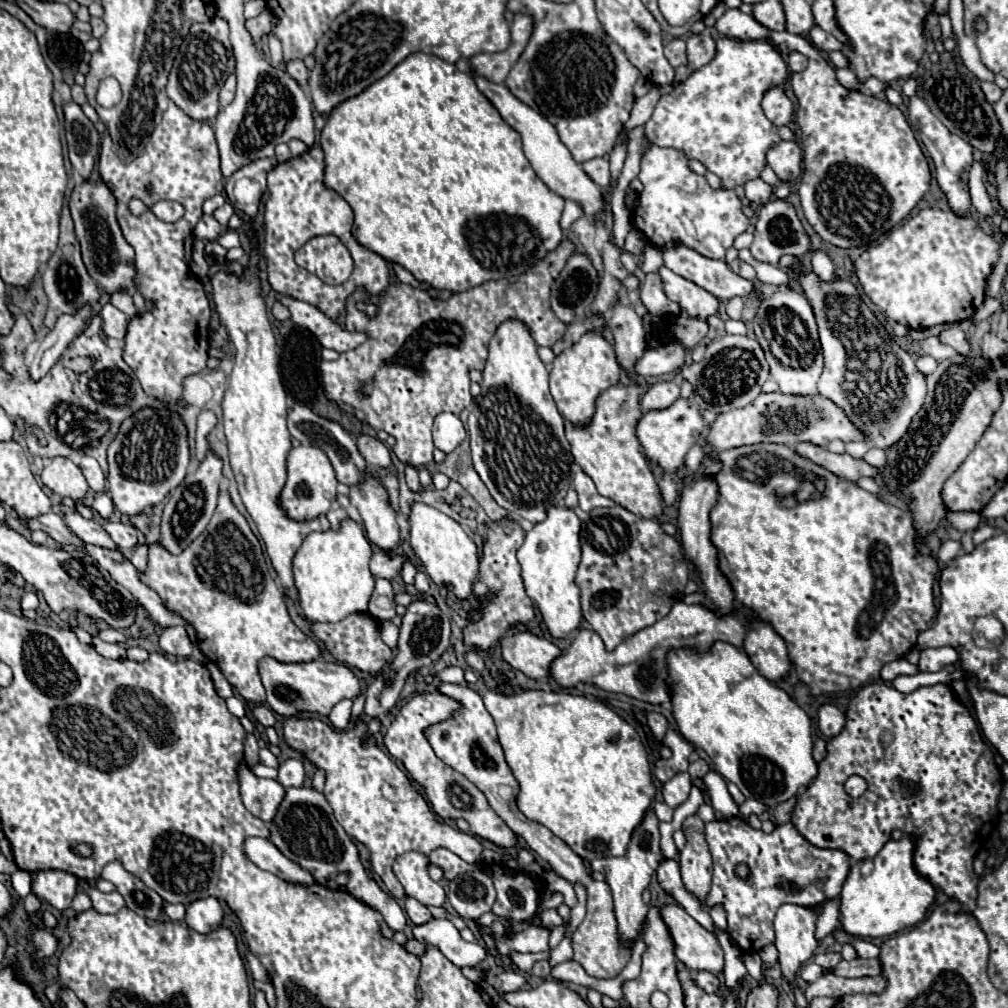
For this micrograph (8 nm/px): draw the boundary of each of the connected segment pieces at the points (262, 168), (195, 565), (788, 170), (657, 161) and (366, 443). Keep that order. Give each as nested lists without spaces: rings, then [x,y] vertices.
[[[264,158],[264,160],[252,162],[252,164],[240,168],[238,172],[234,172],[234,174],[226,180],[226,184],[234,184],[234,182],[240,180],[240,178],[252,178],[252,180],[256,180],[256,182],[262,186],[262,190],[264,190],[264,188],[266,188],[266,172],[272,170],[276,164],[278,164],[276,158]]]
[[[228,490],[220,492],[220,506],[216,508],[208,528],[200,534],[182,554],[170,554],[160,540],[154,542],[148,550],[148,566],[146,572],[140,574],[140,580],[158,592],[158,596],[166,602],[168,608],[178,612],[184,620],[188,620],[198,636],[198,648],[202,654],[212,660],[226,680],[240,692],[240,696],[248,702],[264,704],[266,694],[258,676],[258,660],[264,656],[272,656],[280,662],[310,662],[320,658],[320,650],[312,638],[308,638],[288,616],[284,592],[272,580],[266,558],[262,554],[258,538],[252,534],[246,518],[232,504]]]
[[[778,142],[766,152],[768,166],[778,174],[780,180],[794,182],[800,176],[800,162],[802,162],[802,150],[796,142]]]
[[[650,146],[642,156],[638,178],[642,180],[644,190],[634,208],[634,226],[658,248],[664,248],[676,238],[706,258],[724,260],[734,238],[750,226],[748,218],[742,214],[742,202],[736,192],[712,190],[704,176],[698,176],[688,168],[688,158],[680,150]]]
[[[360,434],[356,438],[356,446],[358,446],[362,458],[366,460],[366,464],[378,466],[378,468],[390,468],[392,466],[390,450],[378,438],[372,438],[368,434]]]

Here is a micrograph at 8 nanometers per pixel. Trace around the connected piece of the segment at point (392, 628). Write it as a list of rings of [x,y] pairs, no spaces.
[[[382,622],[380,624],[380,634],[382,634],[382,640],[392,648],[392,650],[396,650],[398,648],[398,632],[400,632],[400,628],[396,626],[396,624],[392,624],[392,622]]]

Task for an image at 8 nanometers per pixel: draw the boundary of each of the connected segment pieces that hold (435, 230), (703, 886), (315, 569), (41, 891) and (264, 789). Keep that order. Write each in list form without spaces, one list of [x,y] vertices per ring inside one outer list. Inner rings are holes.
[[[416,52],[410,54],[404,62],[400,62],[390,74],[386,74],[382,80],[374,82],[366,94],[358,94],[350,98],[350,102],[342,102],[334,114],[328,116],[326,126],[320,136],[322,150],[326,156],[326,174],[324,182],[336,190],[354,210],[354,236],[362,246],[368,250],[380,254],[388,262],[402,264],[418,282],[424,282],[436,290],[450,290],[450,292],[466,292],[474,286],[480,286],[488,280],[502,280],[510,276],[520,276],[528,272],[534,264],[538,264],[542,258],[546,258],[552,250],[558,248],[558,244],[564,240],[562,228],[560,228],[560,216],[564,208],[564,198],[556,196],[546,184],[536,176],[530,162],[526,160],[522,152],[522,138],[520,134],[504,122],[500,112],[494,108],[494,104],[478,90],[474,78],[466,72],[460,72],[454,64],[448,64],[446,60],[434,56]]]
[[[688,816],[682,824],[682,832],[686,836],[686,846],[678,854],[682,882],[688,892],[702,900],[706,890],[710,890],[712,878],[712,856],[704,838],[704,822],[698,816]]]
[[[346,518],[340,522],[338,530],[326,530],[326,532],[312,532],[304,544],[298,548],[294,556],[294,582],[298,588],[300,596],[300,608],[304,612],[304,618],[308,622],[340,622],[348,614],[354,612],[366,612],[368,610],[368,600],[374,592],[374,576],[370,572],[370,562],[372,558],[372,544],[366,538],[364,528],[354,522],[352,518]]]
[[[58,870],[38,872],[34,876],[32,894],[48,902],[56,910],[66,910],[70,908],[70,902],[76,894],[76,882],[78,878],[68,872],[58,872]]]
[[[246,764],[238,768],[238,784],[244,806],[260,820],[270,822],[278,810],[278,802],[284,798],[284,788],[276,780],[264,780],[254,776]]]

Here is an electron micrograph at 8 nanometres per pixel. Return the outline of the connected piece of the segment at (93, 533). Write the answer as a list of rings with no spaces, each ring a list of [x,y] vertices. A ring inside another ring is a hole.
[[[64,512],[62,518],[64,518],[68,530],[74,536],[78,536],[82,542],[102,546],[102,548],[116,548],[112,538],[106,534],[106,530],[102,528],[102,524],[98,520],[82,518],[78,512]]]

